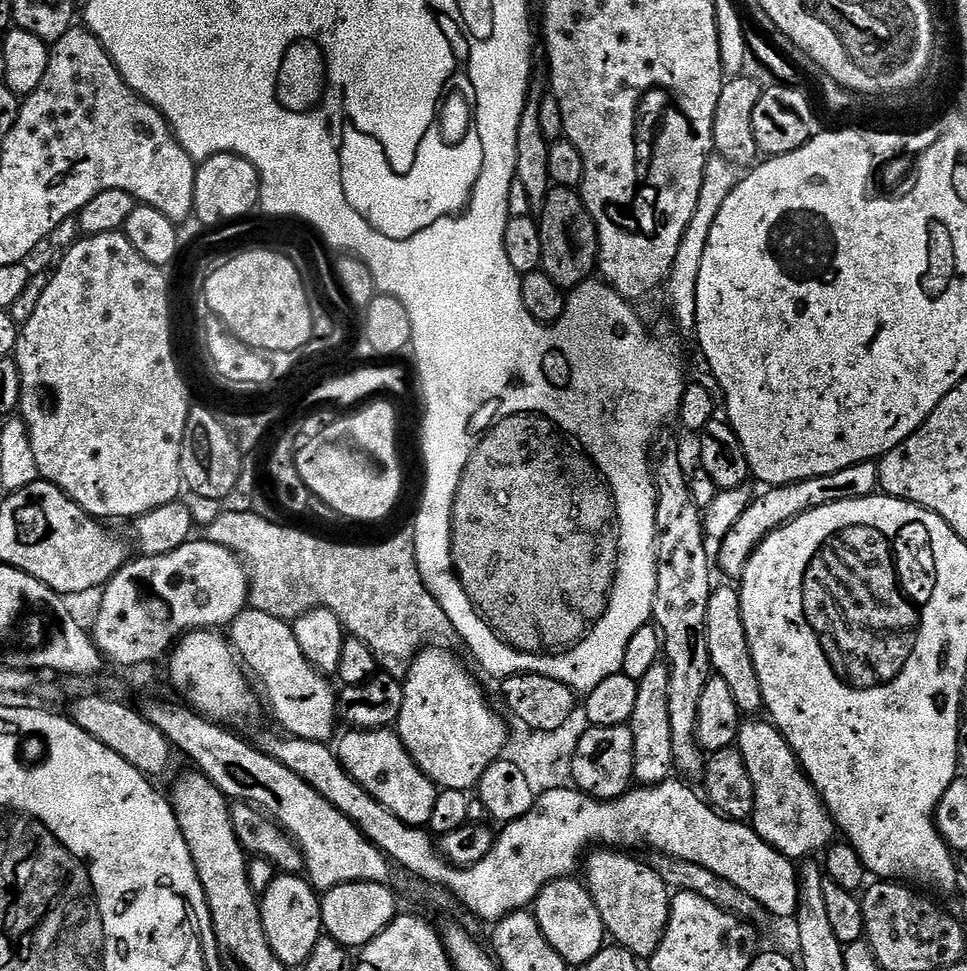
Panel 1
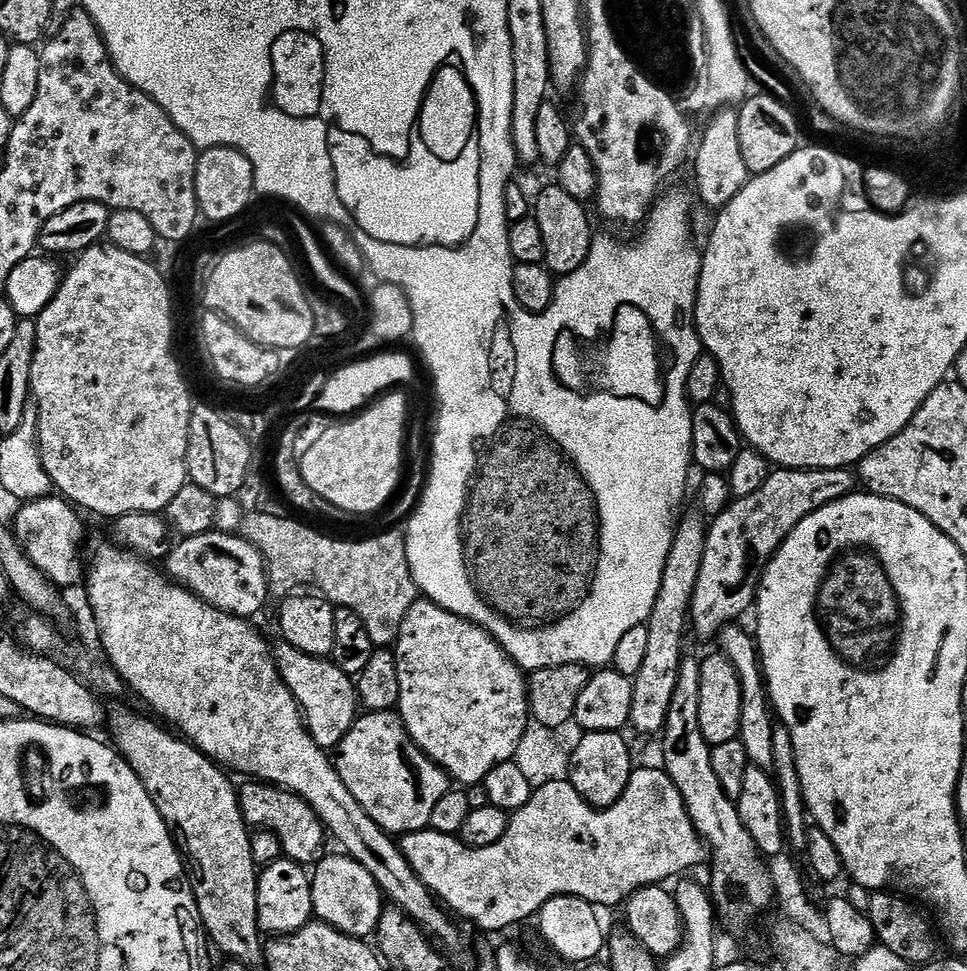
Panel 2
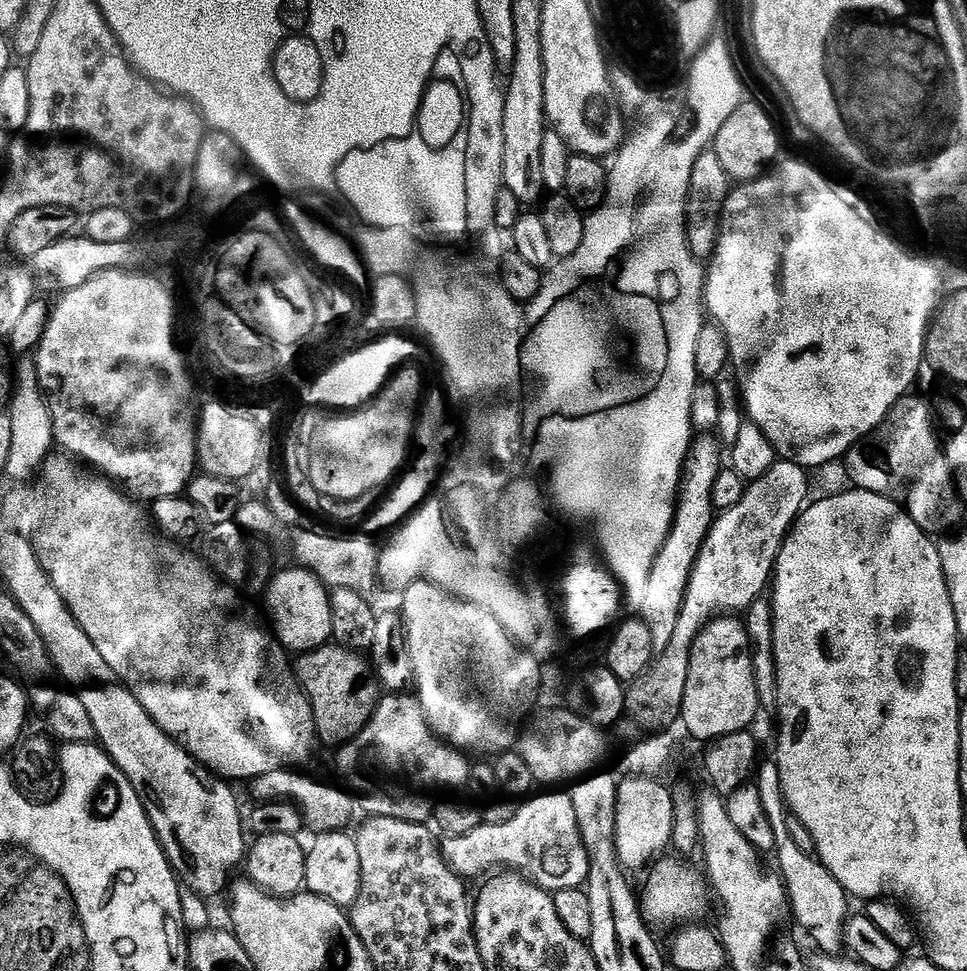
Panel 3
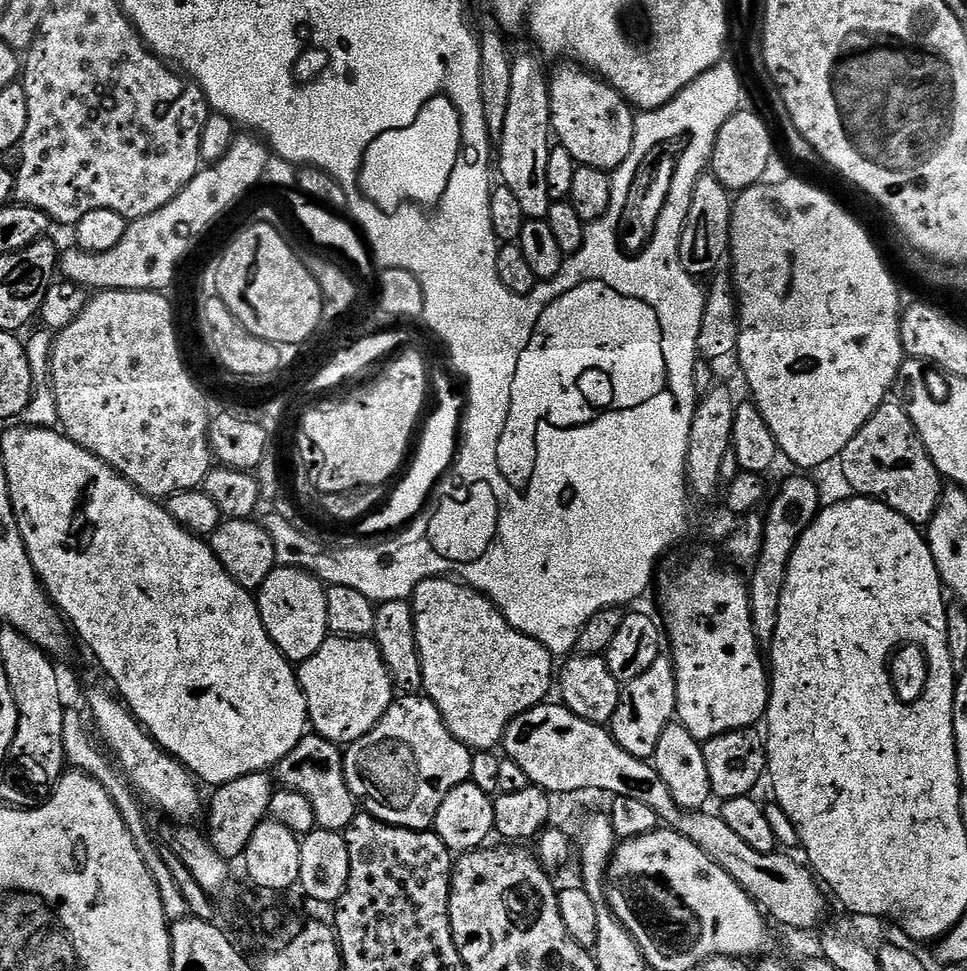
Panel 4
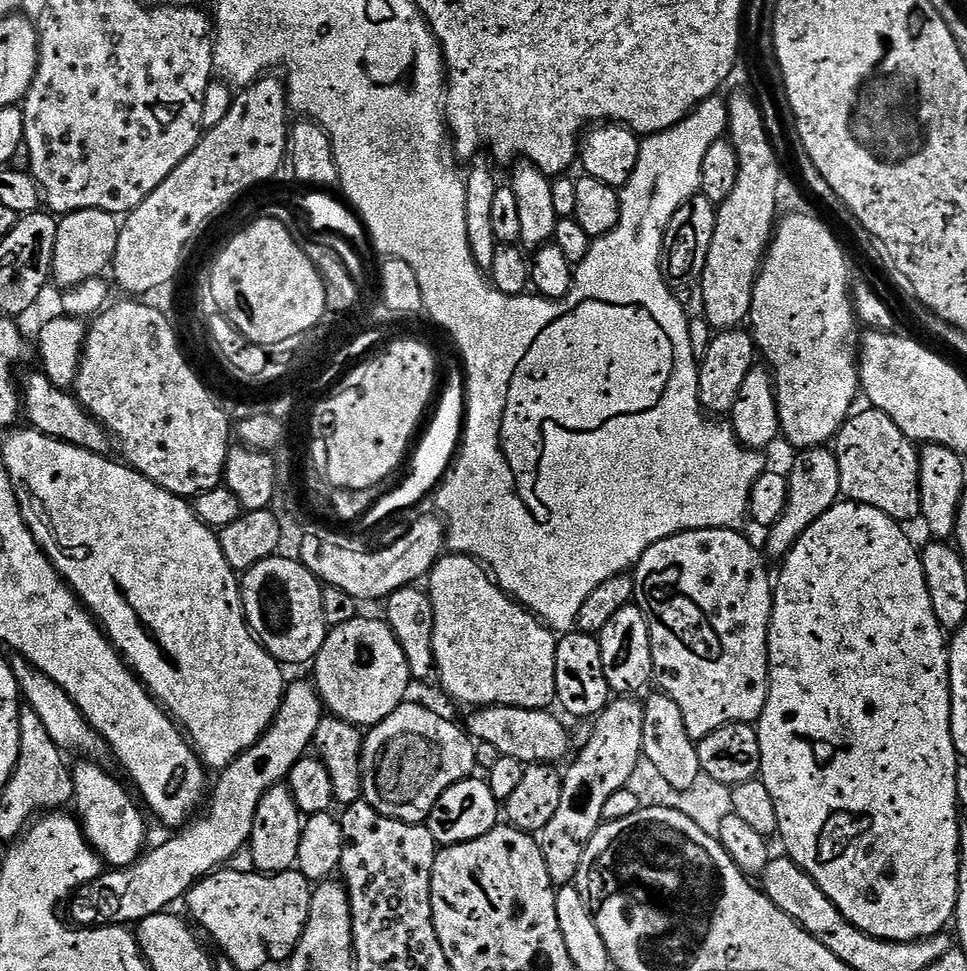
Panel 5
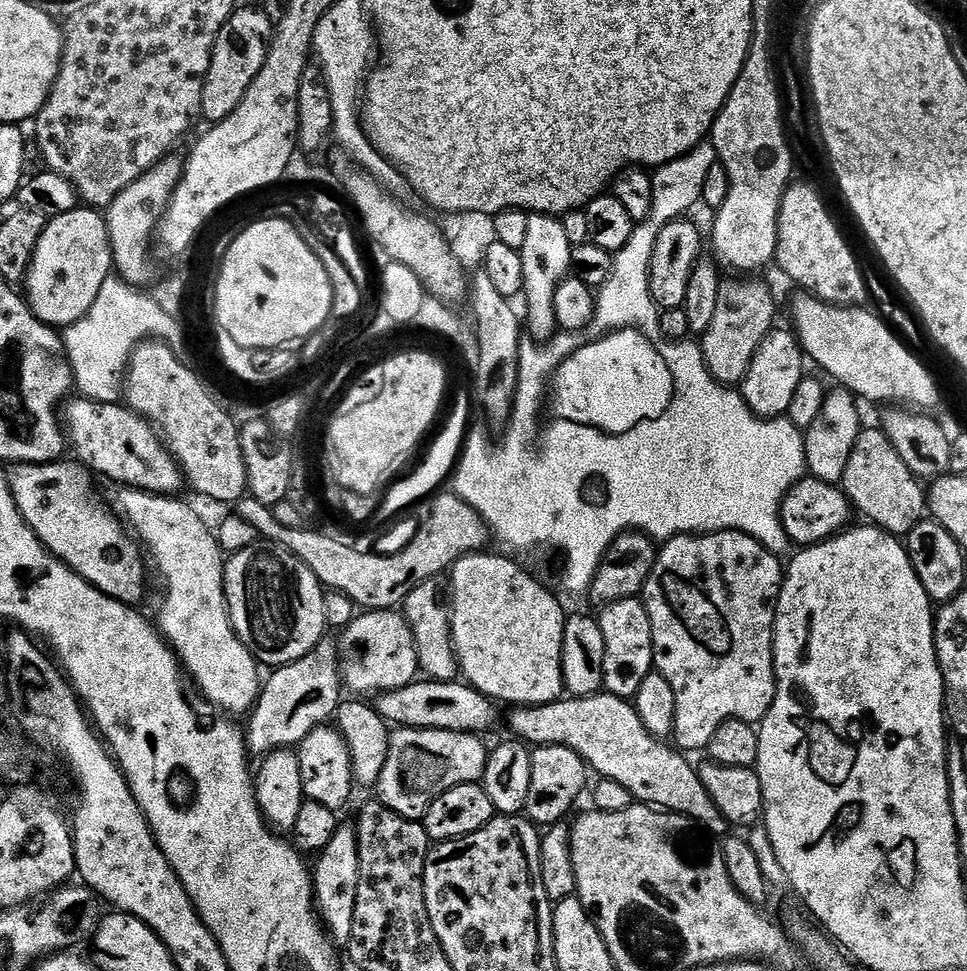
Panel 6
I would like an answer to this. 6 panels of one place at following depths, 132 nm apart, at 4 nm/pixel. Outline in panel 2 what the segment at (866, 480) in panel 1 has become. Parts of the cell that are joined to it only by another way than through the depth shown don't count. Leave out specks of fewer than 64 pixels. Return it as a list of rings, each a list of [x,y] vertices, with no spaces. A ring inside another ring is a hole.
[[[848,468],[773,471],[754,494],[733,499],[727,510],[711,521],[690,609],[690,624],[696,627],[698,635],[715,637],[725,625],[739,621],[739,616],[755,605],[760,577],[780,544],[802,518],[843,496],[853,495],[854,476],[850,473]]]

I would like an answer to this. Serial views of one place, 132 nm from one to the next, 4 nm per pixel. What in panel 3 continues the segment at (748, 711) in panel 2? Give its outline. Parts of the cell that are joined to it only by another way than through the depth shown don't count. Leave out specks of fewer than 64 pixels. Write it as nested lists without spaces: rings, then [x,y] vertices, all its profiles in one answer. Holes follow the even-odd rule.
[[[768,760],[766,763],[763,761],[759,765],[756,772],[756,785],[759,796],[762,798],[763,810],[770,820],[770,826],[773,827],[775,853],[778,858],[776,866],[787,886],[789,907],[793,912],[793,919],[804,929],[810,930],[810,936],[816,942],[815,947],[819,951],[837,955],[842,942],[841,934],[850,912],[847,892],[819,859],[804,854],[791,837],[786,825],[789,815],[781,790],[780,771],[774,760]]]

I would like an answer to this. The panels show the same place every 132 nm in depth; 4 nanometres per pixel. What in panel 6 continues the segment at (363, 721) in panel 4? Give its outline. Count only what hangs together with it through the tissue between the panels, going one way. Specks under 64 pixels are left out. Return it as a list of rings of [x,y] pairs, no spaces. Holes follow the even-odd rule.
[[[368,610],[363,614],[357,615],[356,619],[343,629],[341,640],[338,640],[338,647],[340,649],[340,671],[342,673],[343,683],[352,691],[352,694],[360,694],[356,692],[372,692],[371,694],[379,694],[382,692],[393,692],[395,688],[401,688],[407,684],[413,683],[417,679],[420,672],[420,663],[418,662],[418,654],[416,653],[416,639],[412,633],[412,627],[408,625],[408,621],[404,619],[403,615],[396,610]]]

